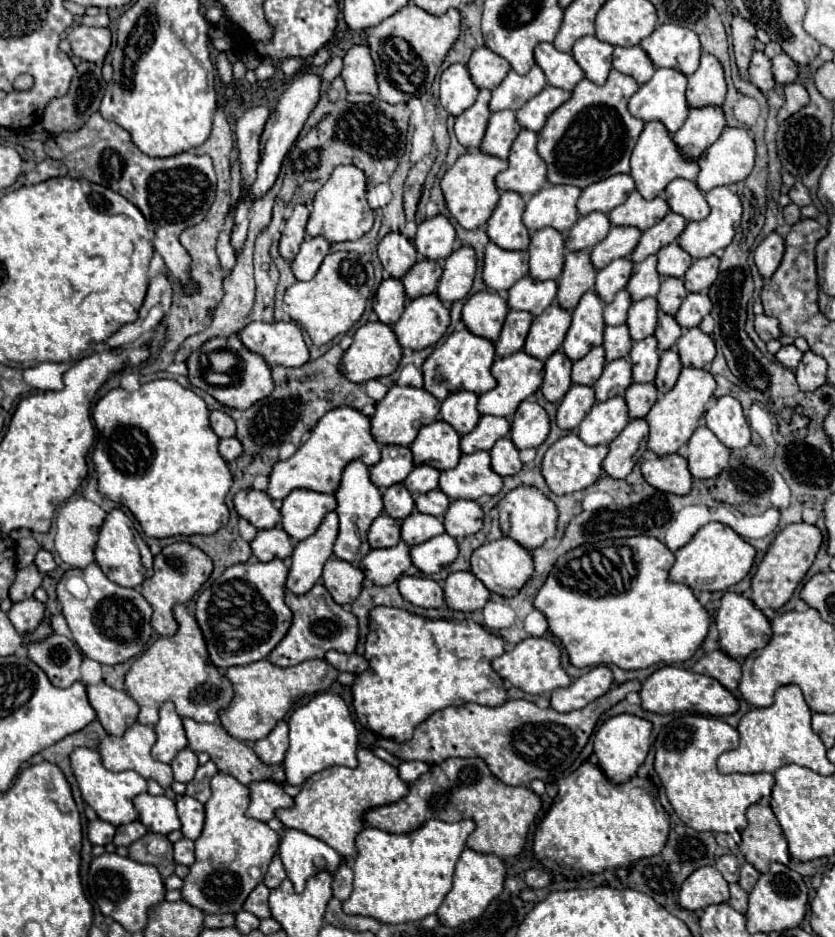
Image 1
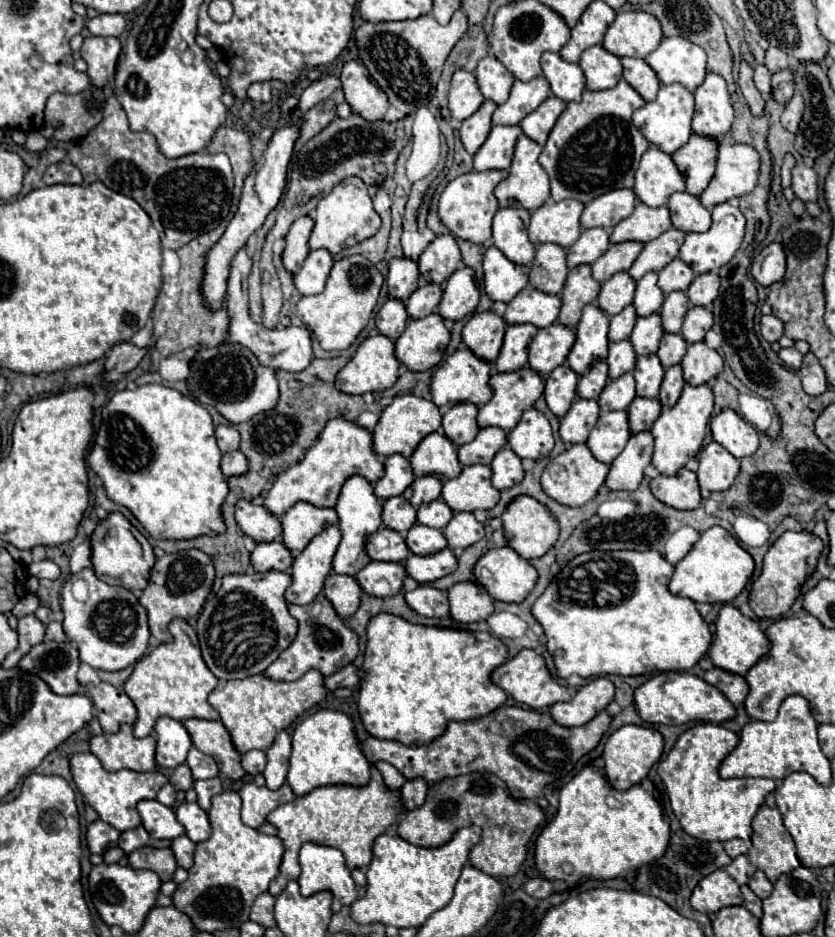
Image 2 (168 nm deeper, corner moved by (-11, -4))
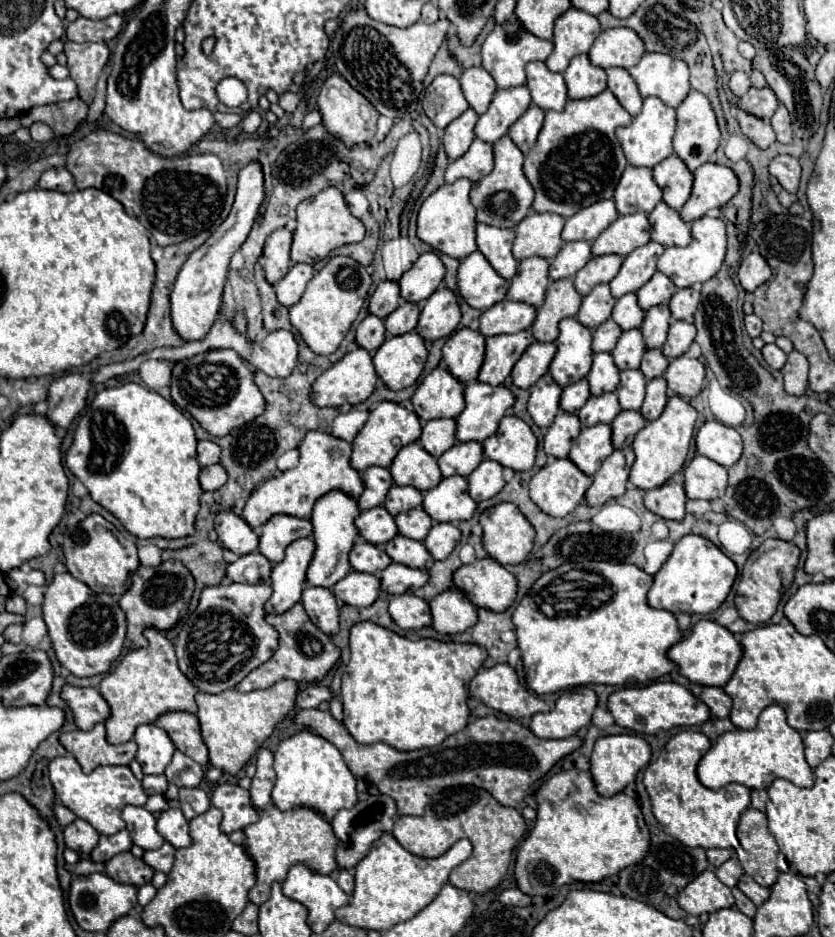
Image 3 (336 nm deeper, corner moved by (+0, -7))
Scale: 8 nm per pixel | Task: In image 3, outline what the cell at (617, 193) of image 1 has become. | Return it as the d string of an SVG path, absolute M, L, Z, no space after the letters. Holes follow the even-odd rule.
M599 200L589 208L569 216L563 228L563 240L589 240L593 242L615 218L619 216L615 200Z

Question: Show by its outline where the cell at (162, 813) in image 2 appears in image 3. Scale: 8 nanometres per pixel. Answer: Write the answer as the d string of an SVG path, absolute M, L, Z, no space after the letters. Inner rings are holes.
M125 806L123 820L127 824L133 842L143 850L161 848L161 844L165 842L163 836L157 832L157 820L149 810L139 806Z

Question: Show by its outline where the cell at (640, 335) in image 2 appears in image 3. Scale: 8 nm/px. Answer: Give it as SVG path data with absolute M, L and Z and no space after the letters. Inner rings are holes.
M631 328L621 334L621 338L611 354L615 358L617 368L625 370L625 368L639 368L639 362L641 362L641 356L645 354L645 350L647 350L647 346L645 346L641 330Z

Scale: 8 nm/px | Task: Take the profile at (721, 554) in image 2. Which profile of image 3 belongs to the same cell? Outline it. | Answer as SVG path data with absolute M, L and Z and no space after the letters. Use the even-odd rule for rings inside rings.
M689 534L675 544L669 560L655 574L647 602L653 608L663 608L669 612L709 614L725 602L735 578L737 566L719 546L715 546L705 536Z

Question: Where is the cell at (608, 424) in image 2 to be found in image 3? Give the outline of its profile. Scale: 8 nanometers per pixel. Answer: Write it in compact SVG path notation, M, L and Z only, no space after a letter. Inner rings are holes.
M595 424L581 430L573 448L569 452L569 460L575 462L585 474L595 474L601 462L613 454L613 440L611 440L611 426L609 424Z

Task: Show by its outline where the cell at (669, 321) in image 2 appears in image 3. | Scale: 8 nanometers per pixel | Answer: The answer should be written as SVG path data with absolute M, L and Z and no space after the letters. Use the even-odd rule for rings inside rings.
M659 304L647 310L645 320L641 324L641 332L645 336L647 348L661 348L665 344L669 322L671 322L671 312L667 304Z

